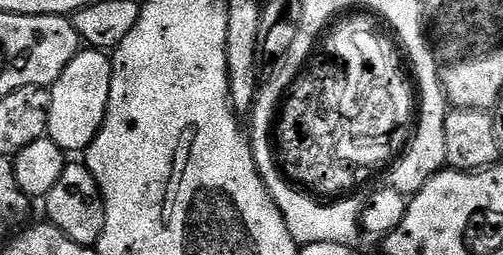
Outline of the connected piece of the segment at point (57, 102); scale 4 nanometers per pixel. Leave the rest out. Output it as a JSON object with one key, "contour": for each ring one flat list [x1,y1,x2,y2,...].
{"contour":[[92,48,79,50,72,62,50,89,47,136,67,153,83,152,94,141,106,117,108,95,111,93,113,62,103,51]]}

